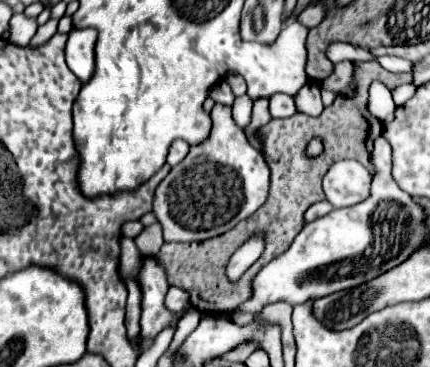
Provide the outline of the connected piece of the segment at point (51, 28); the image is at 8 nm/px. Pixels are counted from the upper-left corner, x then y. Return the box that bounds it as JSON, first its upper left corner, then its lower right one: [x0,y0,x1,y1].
[30,18,58,48]

